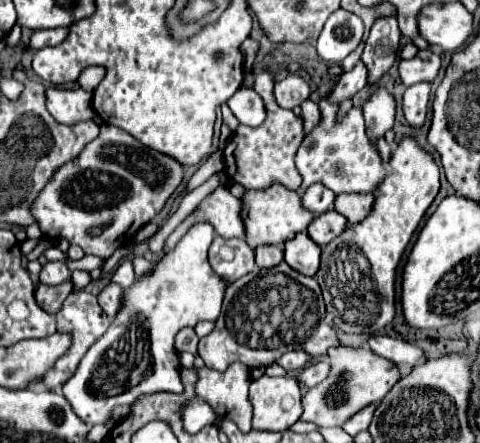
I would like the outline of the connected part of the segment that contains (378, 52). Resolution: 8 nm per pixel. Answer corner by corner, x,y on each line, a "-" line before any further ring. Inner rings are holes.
379,17
373,23
361,57
369,69
369,83
379,81
379,77
385,71
389,71
389,67
397,59
399,39
401,39
401,33
395,17

